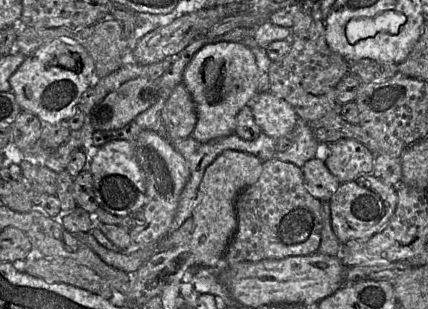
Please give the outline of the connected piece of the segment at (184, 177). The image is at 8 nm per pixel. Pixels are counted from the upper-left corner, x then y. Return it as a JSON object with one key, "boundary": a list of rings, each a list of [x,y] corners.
{"boundary":[[[144,130],[138,135],[135,140],[135,149],[146,185],[142,226],[135,226],[129,232],[130,244],[125,250],[121,250],[114,245],[98,228],[94,227],[91,230],[98,243],[105,248],[130,254],[144,248],[158,248],[161,241],[172,231],[172,222],[179,198],[190,176],[190,170],[184,157],[167,138],[152,130]]]}

